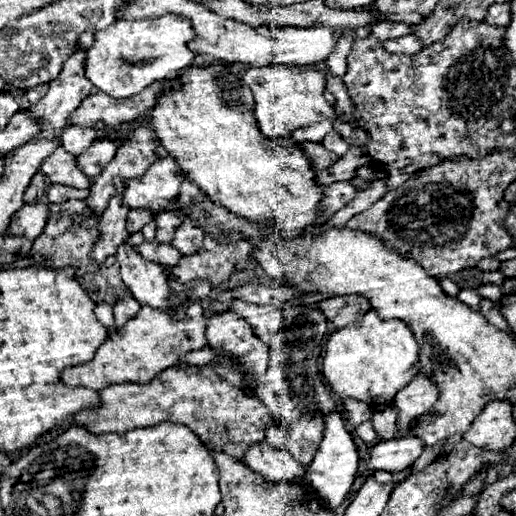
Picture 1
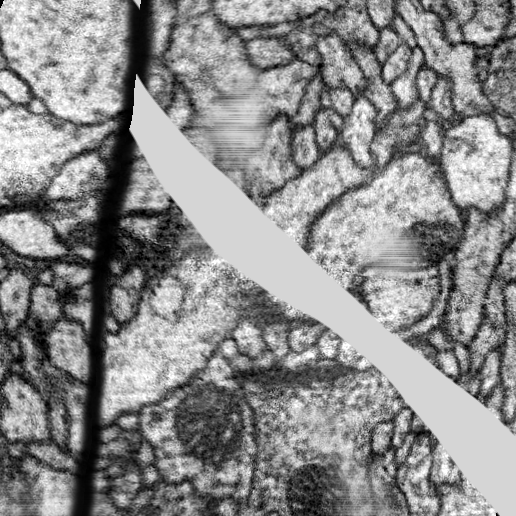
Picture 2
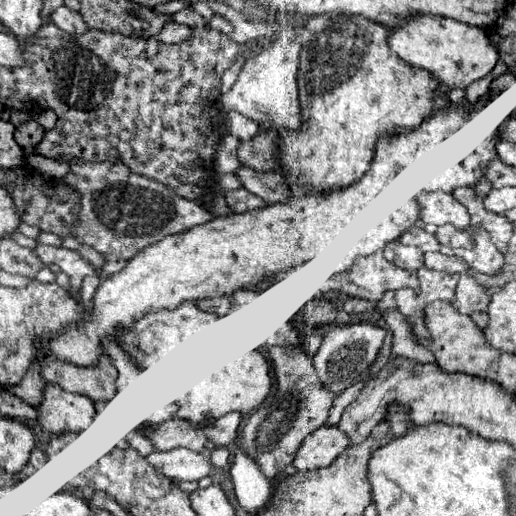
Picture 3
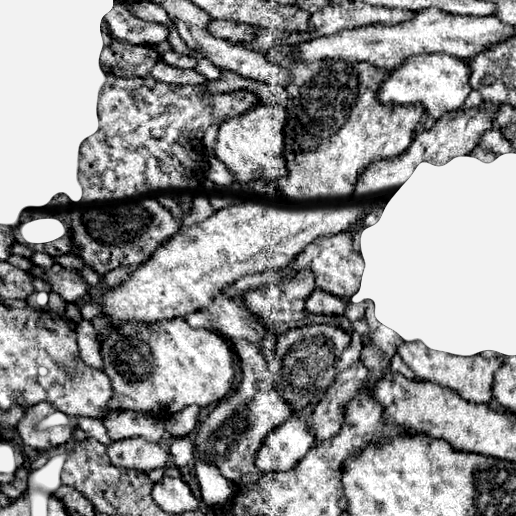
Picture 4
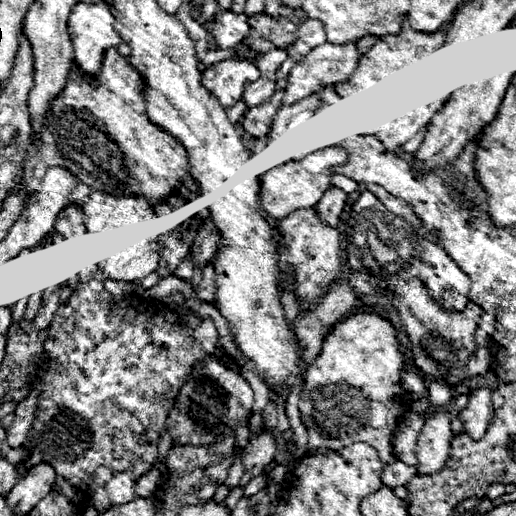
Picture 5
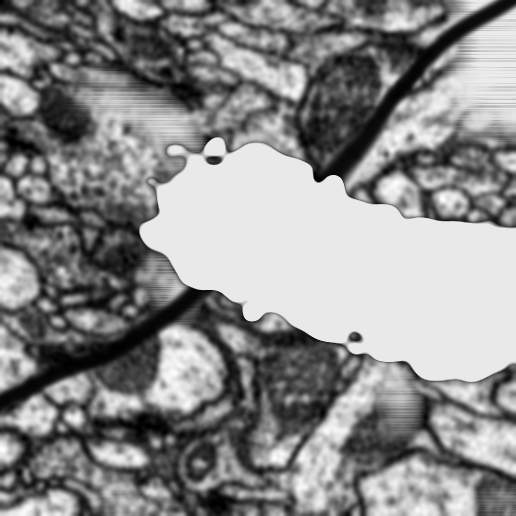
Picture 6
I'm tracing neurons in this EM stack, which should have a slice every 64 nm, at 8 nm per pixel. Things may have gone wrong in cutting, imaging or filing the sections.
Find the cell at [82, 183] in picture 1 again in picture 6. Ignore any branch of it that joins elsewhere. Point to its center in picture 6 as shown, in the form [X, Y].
[452, 204]

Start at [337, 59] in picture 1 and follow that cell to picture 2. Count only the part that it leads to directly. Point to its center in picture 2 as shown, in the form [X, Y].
[448, 362]

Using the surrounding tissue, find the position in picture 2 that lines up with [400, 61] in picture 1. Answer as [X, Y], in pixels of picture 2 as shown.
[366, 436]

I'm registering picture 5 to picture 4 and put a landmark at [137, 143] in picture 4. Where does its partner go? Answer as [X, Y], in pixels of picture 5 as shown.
[103, 365]

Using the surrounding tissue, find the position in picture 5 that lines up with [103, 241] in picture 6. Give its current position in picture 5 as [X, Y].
[191, 425]

